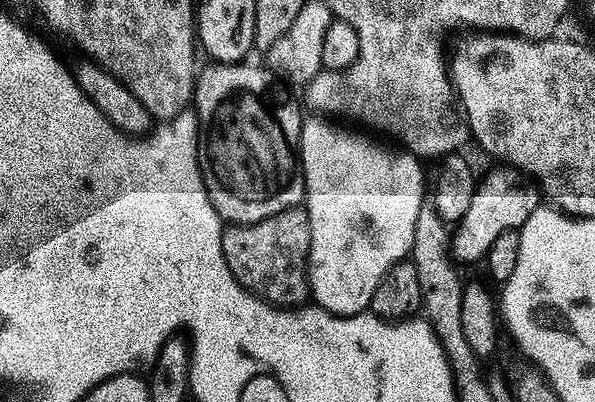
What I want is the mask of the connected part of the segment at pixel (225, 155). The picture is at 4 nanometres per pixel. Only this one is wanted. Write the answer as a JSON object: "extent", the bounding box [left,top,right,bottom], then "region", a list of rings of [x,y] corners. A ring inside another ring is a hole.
{"extent":[192,62,306,226],"region":[[[214,62],[206,65],[199,69],[192,106],[198,115],[200,131],[198,167],[212,208],[216,210],[223,223],[243,226],[258,223],[260,220],[271,218],[293,206],[301,205],[305,201],[306,182],[305,177],[300,174],[294,177],[280,192],[276,192],[264,200],[242,198],[231,191],[245,188],[245,180],[238,178],[238,170],[244,169],[245,166],[262,166],[266,172],[273,171],[275,167],[272,165],[272,156],[276,160],[276,168],[297,165],[302,145],[304,113],[302,114],[293,92],[290,91],[293,89],[277,76],[272,80],[270,88],[264,92],[256,92],[258,88],[232,88],[224,96],[220,96],[220,102],[216,104],[216,108],[212,112],[212,96],[214,98],[218,96],[216,88],[226,86],[226,72],[252,72],[252,64]],[[215,166],[230,166],[226,170],[227,188]]]}

